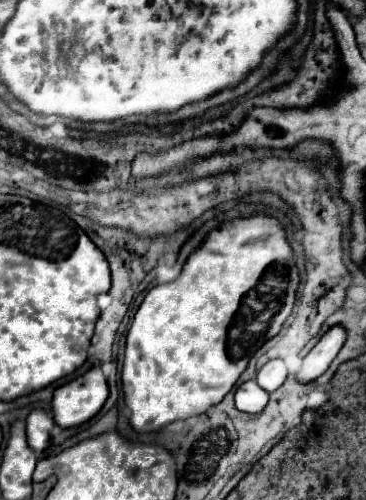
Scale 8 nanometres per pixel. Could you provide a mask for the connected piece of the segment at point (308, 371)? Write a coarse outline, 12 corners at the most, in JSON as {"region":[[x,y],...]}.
{"region":[[341,324],[331,326],[295,372],[311,382],[333,362],[347,340]]}

